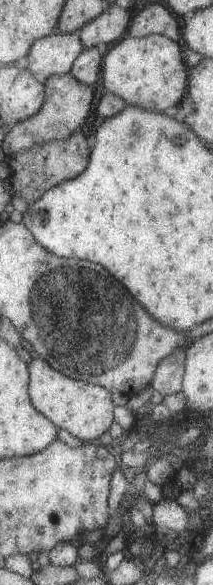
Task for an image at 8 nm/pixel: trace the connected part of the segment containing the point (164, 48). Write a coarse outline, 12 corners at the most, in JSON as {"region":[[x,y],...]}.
{"region":[[129,36],[106,52],[107,92],[157,113],[179,107],[179,43]]}

